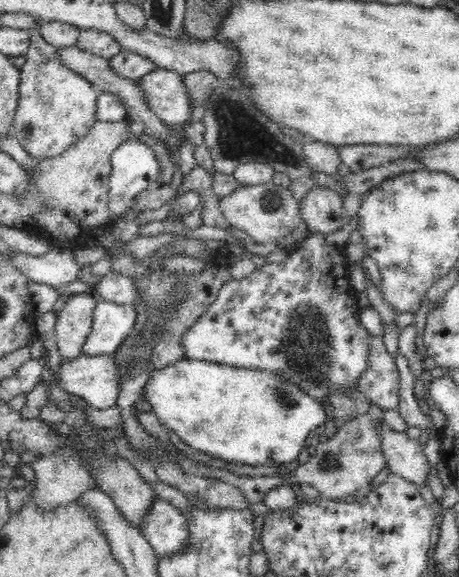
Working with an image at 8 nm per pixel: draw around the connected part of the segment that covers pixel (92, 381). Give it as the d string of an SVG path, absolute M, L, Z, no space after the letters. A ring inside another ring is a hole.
M83 354L77 359L67 361L67 363L61 361L58 377L65 393L83 398L97 409L109 409L117 403L121 374L119 374L119 363L117 363L115 356L87 356Z

